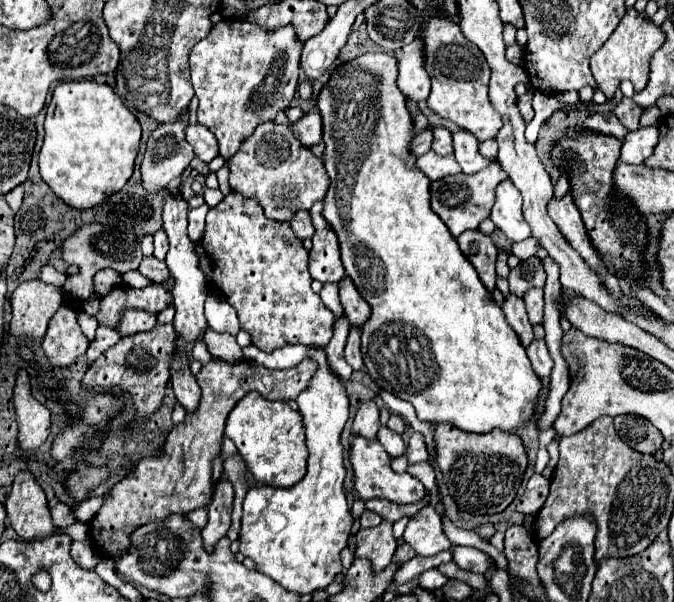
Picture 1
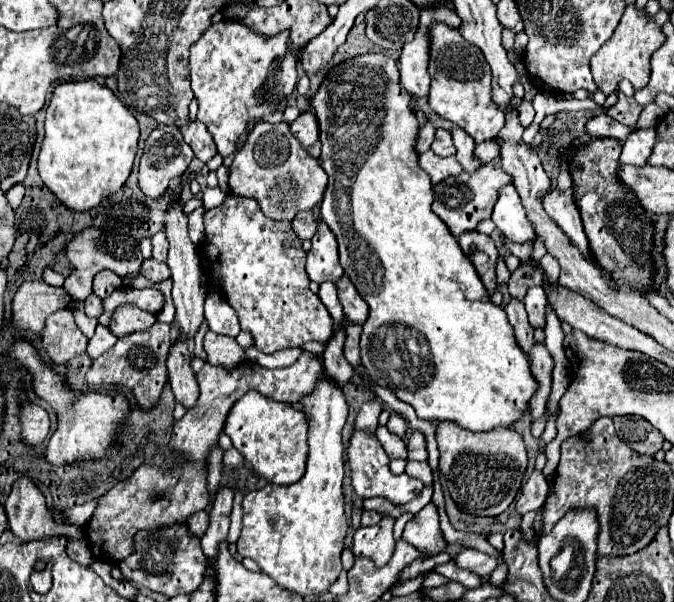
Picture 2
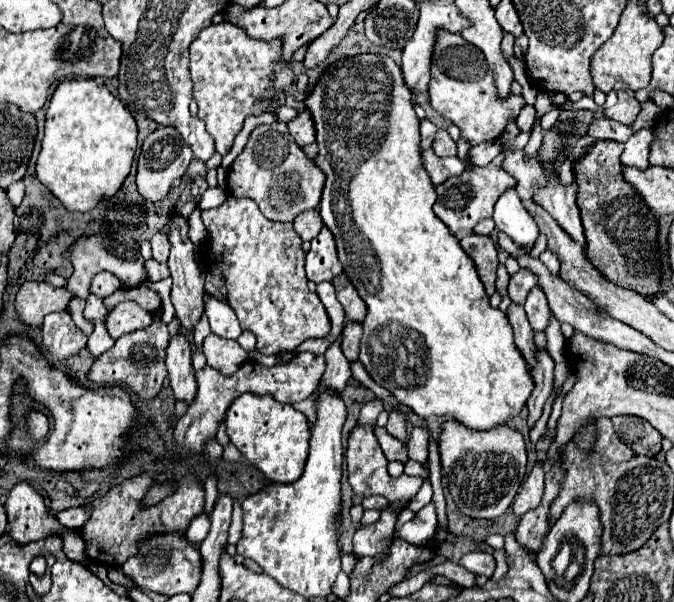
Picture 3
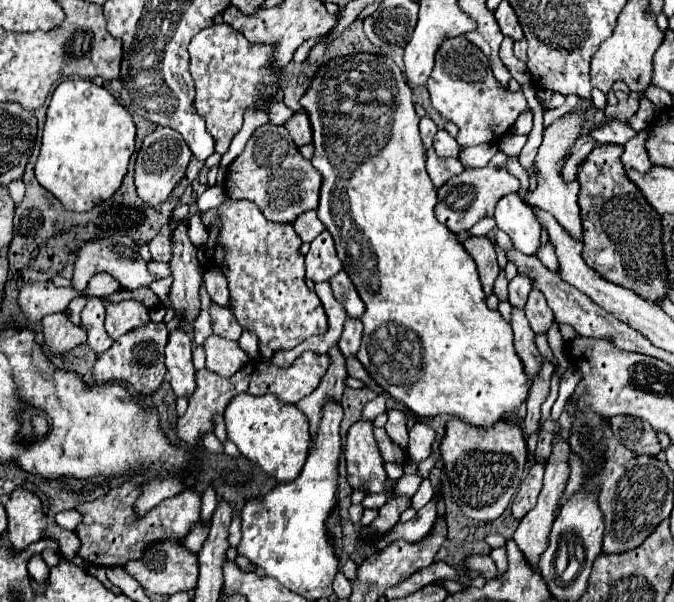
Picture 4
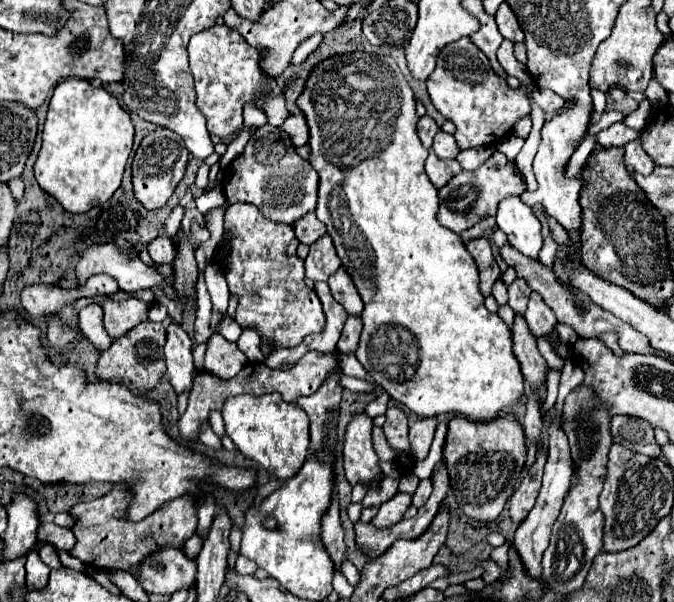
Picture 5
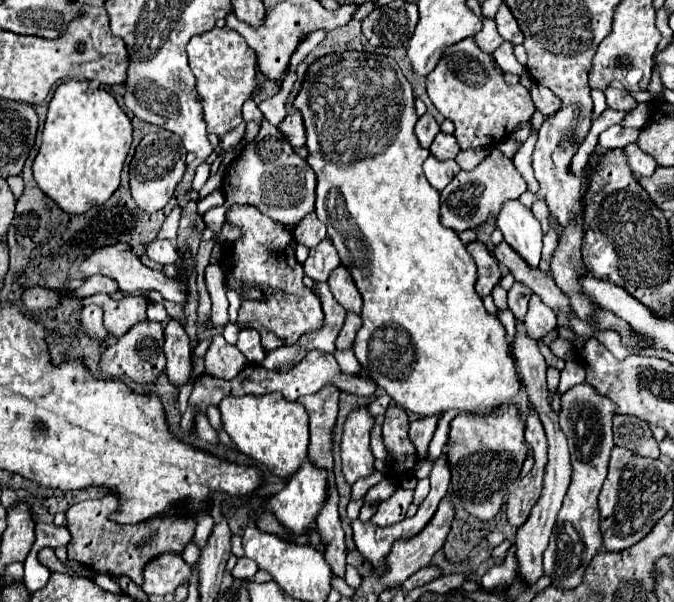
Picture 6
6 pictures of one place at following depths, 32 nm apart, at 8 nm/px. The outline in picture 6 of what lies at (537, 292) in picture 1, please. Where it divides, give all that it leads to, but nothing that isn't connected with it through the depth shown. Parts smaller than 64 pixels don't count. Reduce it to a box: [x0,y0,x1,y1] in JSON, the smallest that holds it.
[524,294,556,340]

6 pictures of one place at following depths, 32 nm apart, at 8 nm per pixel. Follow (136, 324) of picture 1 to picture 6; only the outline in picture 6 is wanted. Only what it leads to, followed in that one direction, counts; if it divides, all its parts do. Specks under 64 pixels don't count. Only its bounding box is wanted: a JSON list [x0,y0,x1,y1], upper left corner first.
[90,294,148,338]

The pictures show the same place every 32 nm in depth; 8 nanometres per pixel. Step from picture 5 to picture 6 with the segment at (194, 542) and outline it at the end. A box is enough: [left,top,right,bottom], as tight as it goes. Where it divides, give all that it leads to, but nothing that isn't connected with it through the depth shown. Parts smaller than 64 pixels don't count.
[182,542,200,566]

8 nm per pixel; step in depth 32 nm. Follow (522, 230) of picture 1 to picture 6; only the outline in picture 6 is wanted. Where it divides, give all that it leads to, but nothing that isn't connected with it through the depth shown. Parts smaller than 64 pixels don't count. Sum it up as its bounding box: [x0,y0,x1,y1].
[498,200,542,268]

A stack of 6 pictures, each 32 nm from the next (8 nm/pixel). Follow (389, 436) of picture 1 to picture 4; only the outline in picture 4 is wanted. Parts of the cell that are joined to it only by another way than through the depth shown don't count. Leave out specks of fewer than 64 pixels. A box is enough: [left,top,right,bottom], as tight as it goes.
[374,428,406,464]

